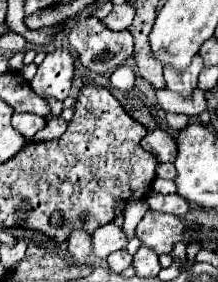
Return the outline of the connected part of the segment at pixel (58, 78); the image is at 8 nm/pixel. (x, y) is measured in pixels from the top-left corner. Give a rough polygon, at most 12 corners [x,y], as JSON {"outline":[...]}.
{"outline":[[69,49],[49,51],[31,81],[39,97],[63,101],[73,81]]}

